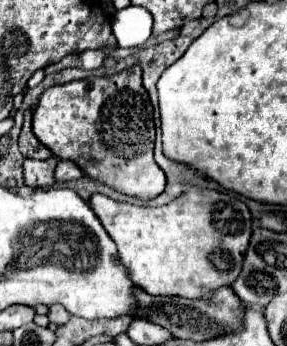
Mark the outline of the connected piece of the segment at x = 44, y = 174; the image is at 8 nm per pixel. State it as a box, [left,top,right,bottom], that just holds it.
[24,156,58,188]

